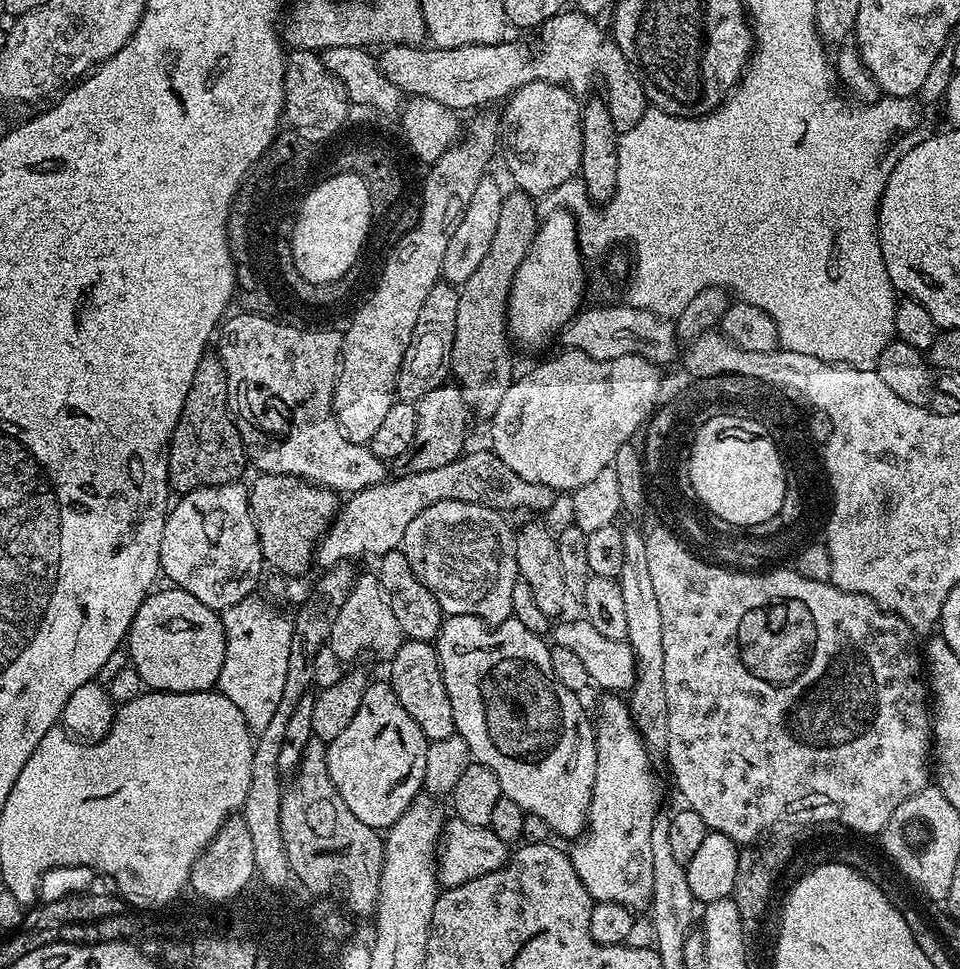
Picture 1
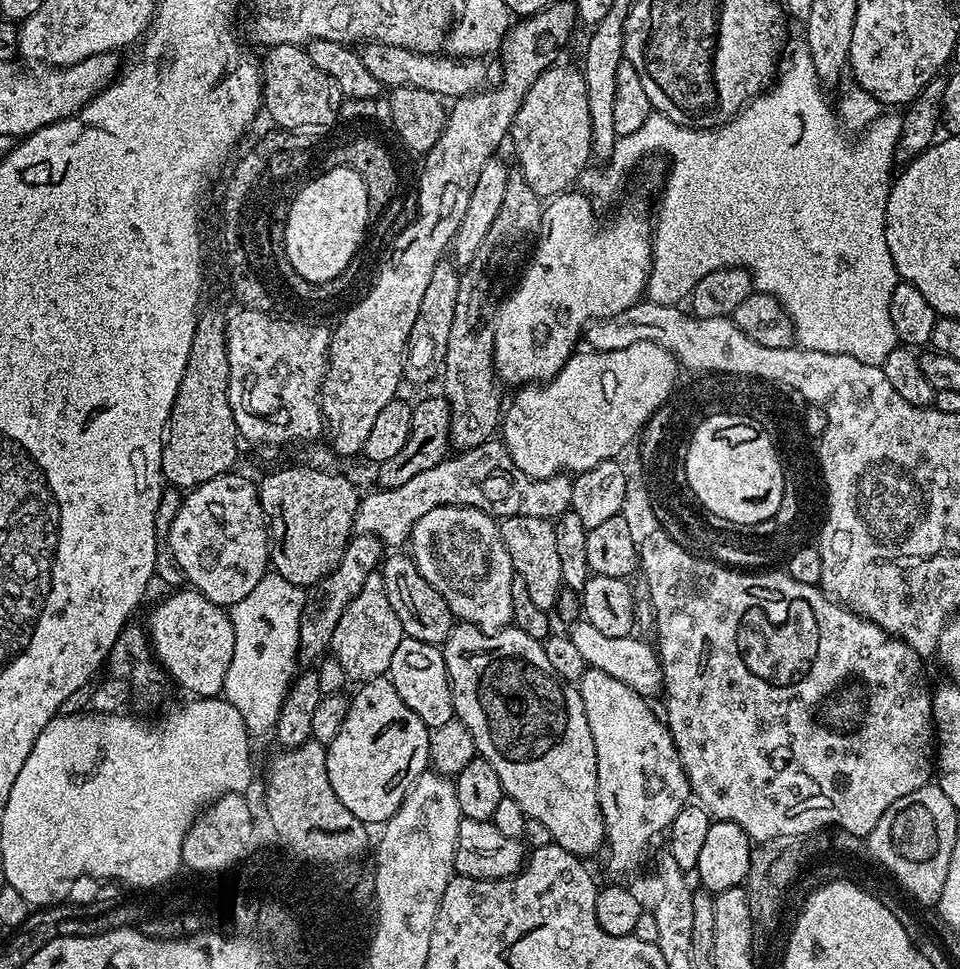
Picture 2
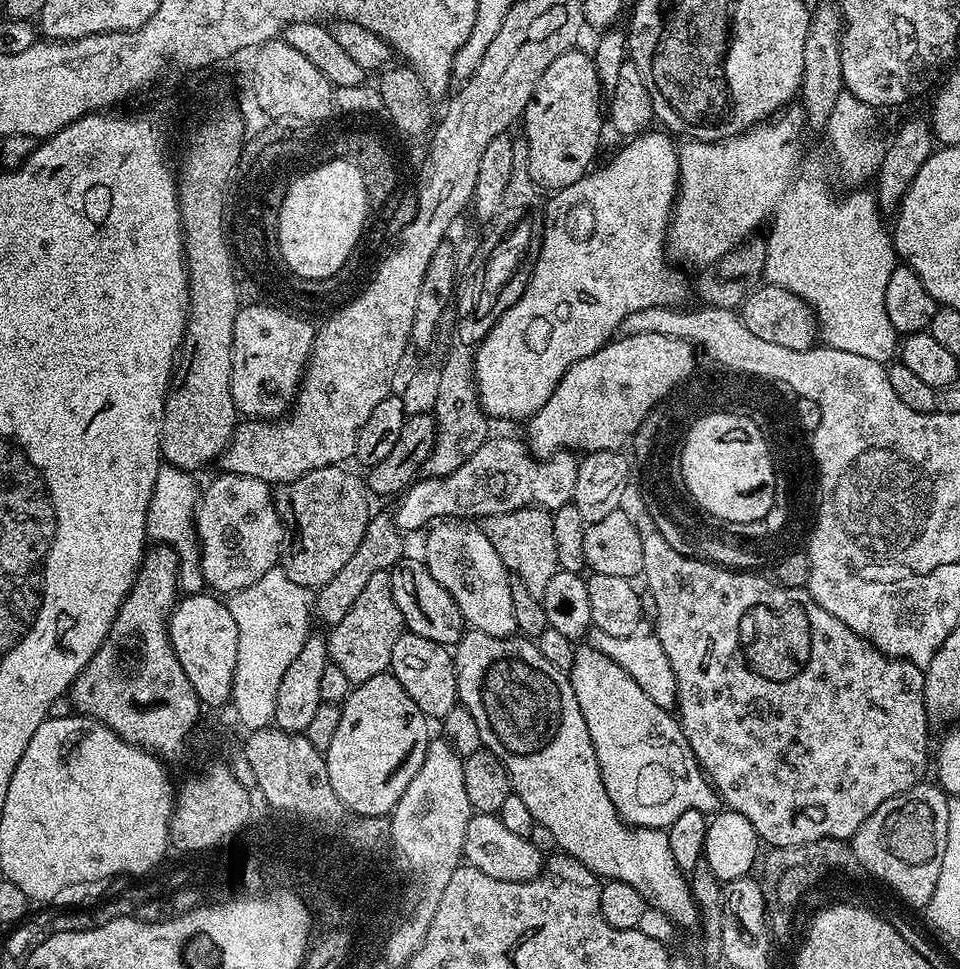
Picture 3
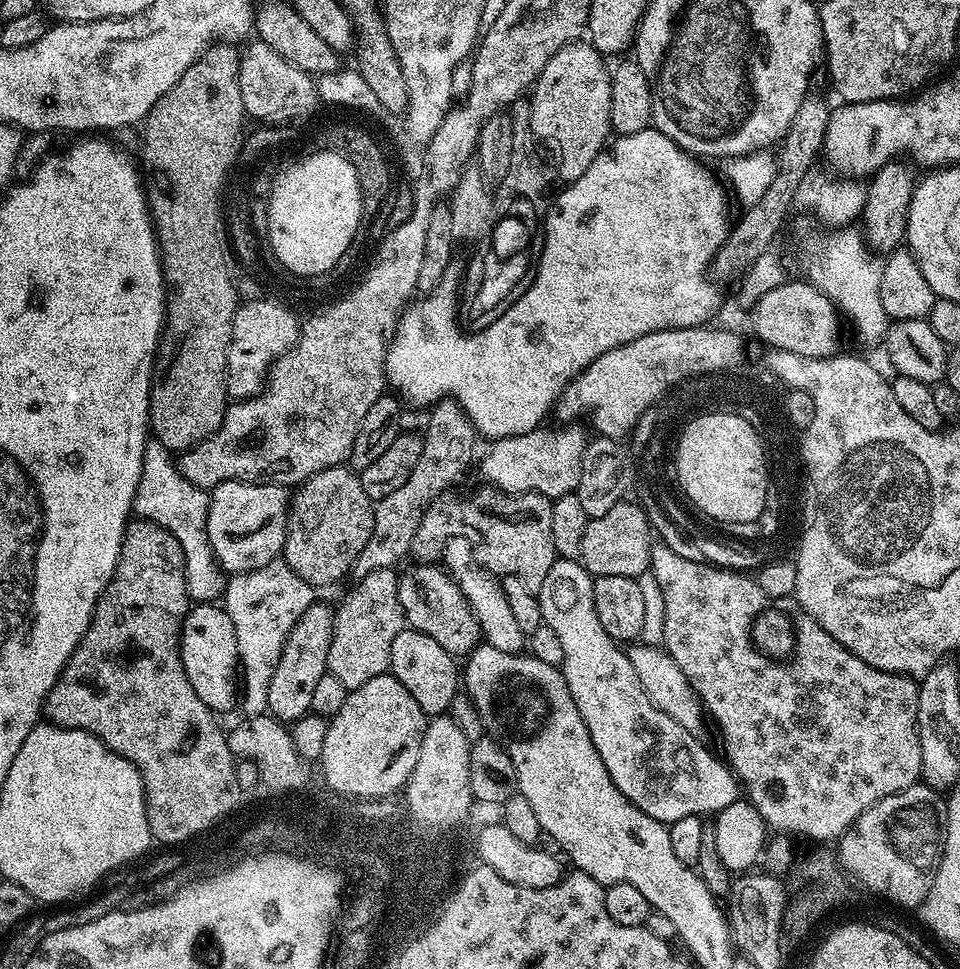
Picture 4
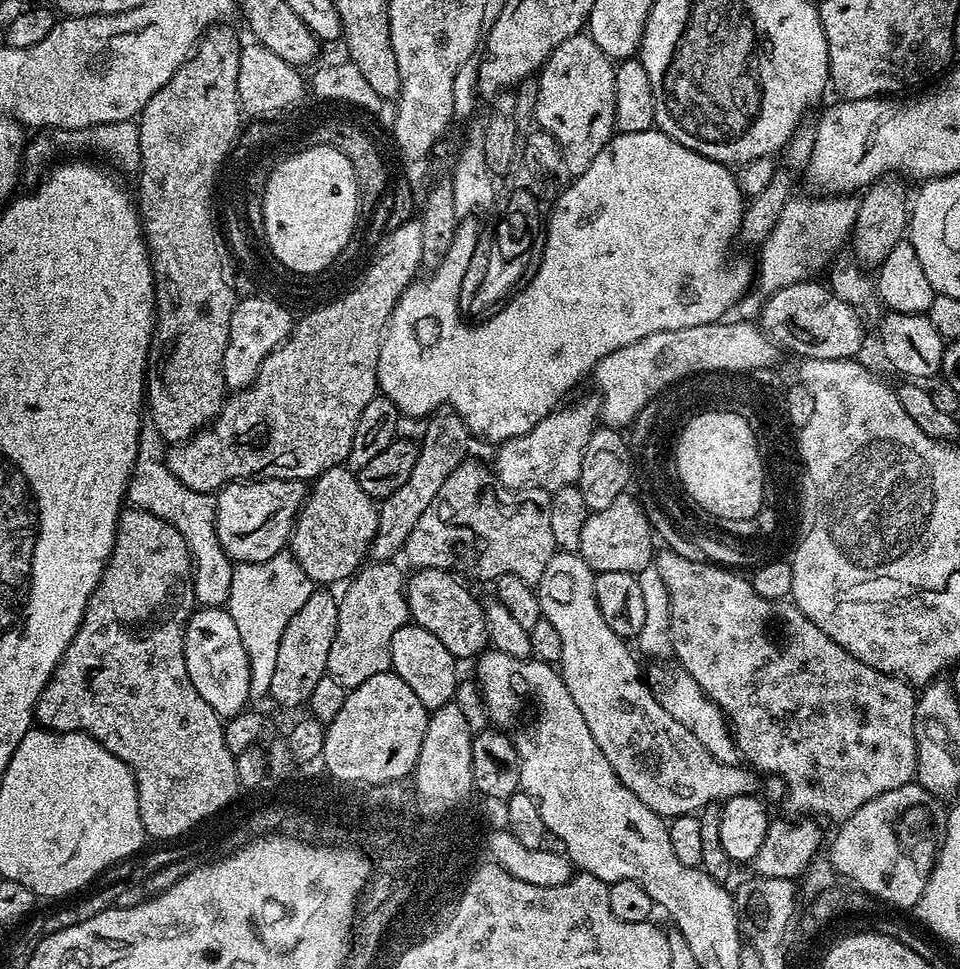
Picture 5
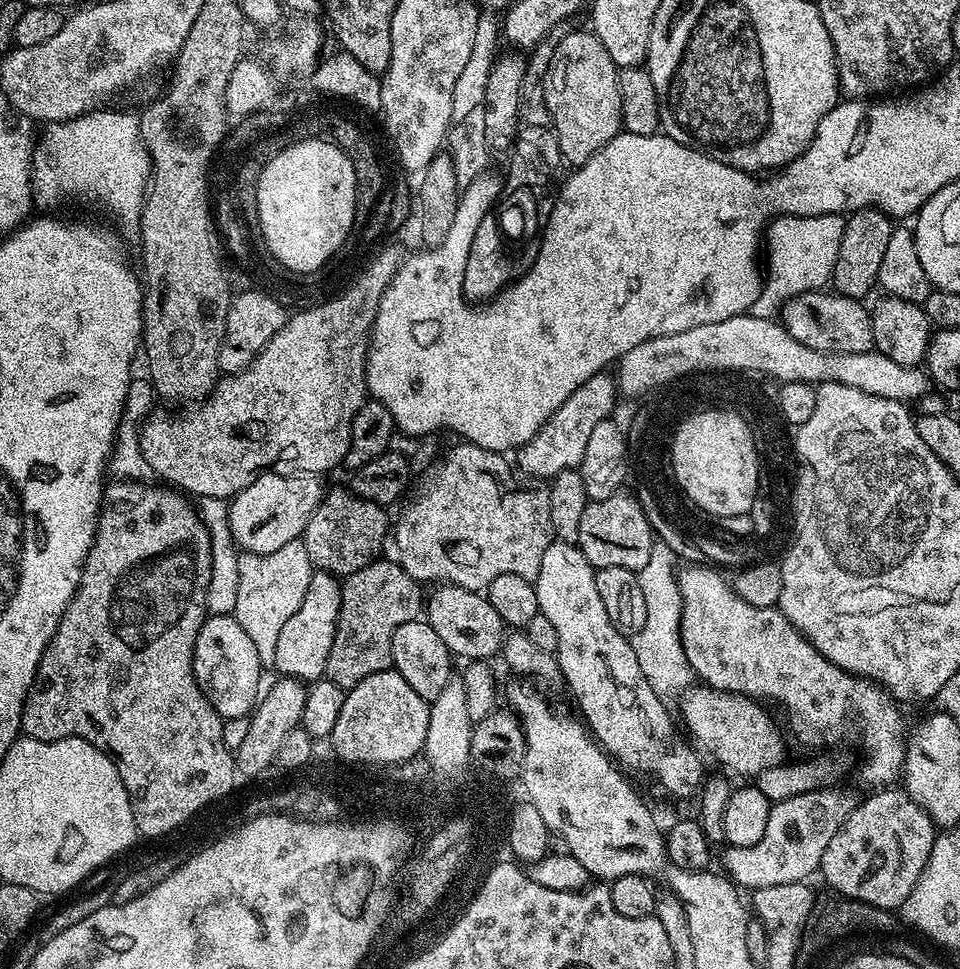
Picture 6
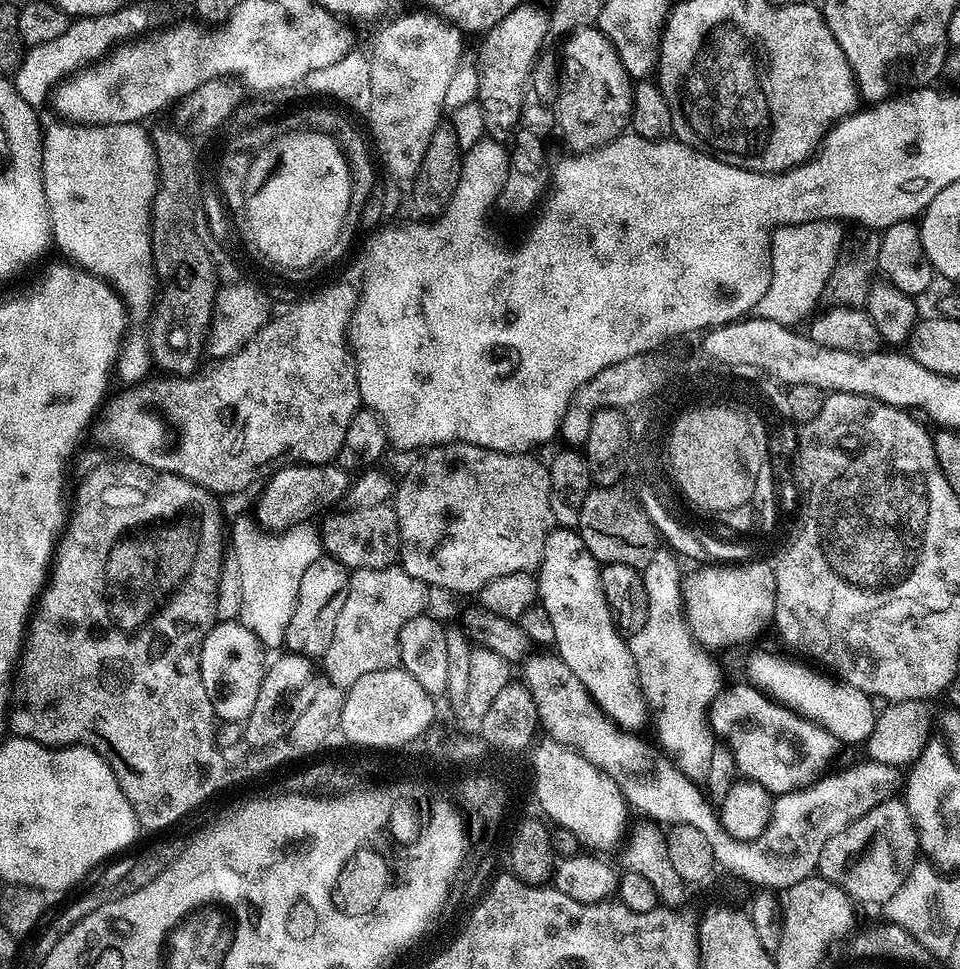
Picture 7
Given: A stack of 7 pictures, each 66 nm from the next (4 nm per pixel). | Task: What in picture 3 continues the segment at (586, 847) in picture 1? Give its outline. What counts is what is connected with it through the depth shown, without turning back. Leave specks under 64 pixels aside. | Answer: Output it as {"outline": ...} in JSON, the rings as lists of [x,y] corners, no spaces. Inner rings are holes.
{"outline":[[[577,647],[570,679],[594,742],[606,794],[627,824],[666,830],[686,810],[712,814],[721,807],[720,795],[696,761],[679,719],[669,709],[654,706],[618,662],[594,647]]]}

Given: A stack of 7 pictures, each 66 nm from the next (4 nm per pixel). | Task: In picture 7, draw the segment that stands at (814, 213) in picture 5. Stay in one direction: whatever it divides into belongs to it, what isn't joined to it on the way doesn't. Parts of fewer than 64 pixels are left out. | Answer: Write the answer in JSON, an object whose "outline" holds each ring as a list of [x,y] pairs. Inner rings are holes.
{"outline":[[[807,220],[776,229],[772,233],[770,286],[766,294],[762,294],[762,302],[758,302],[755,315],[761,320],[799,325],[799,320],[803,321],[817,307],[816,299],[819,301],[823,297],[845,235],[845,225],[839,220]]]}

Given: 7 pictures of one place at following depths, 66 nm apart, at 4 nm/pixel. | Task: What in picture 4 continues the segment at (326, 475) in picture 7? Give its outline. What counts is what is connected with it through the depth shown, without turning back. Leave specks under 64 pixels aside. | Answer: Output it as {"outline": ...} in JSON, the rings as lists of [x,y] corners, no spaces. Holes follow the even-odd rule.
{"outline":[[[227,480],[211,489],[208,538],[216,563],[228,574],[258,570],[283,553],[290,492],[283,484]]]}

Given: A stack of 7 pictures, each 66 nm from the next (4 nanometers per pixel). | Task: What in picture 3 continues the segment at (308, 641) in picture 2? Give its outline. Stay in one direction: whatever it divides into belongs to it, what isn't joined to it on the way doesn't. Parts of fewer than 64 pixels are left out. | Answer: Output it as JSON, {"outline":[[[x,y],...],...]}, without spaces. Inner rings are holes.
{"outline":[[[373,515],[366,526],[366,534],[362,534],[362,542],[358,542],[358,550],[354,550],[350,562],[346,562],[346,566],[342,566],[342,570],[338,570],[338,574],[334,574],[334,578],[330,578],[330,582],[326,582],[326,586],[322,586],[315,593],[315,619],[319,623],[321,620],[325,626],[342,622],[342,617],[350,611],[350,606],[354,606],[358,594],[362,594],[362,589],[366,587],[366,582],[370,582],[372,575],[388,572],[397,562],[405,559],[404,540],[405,533],[397,528],[396,521],[391,515]]]}

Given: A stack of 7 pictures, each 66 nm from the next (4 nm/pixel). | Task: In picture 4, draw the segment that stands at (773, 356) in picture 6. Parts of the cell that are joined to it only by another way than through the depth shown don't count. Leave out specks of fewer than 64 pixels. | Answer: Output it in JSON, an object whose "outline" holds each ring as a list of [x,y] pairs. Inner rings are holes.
{"outline":[[[712,327],[663,328],[661,332],[647,332],[642,338],[634,338],[634,342],[606,350],[606,354],[594,358],[590,366],[569,382],[555,405],[555,415],[560,415],[564,422],[588,416],[599,435],[609,440],[627,437],[631,428],[640,424],[643,412],[668,394],[668,385],[682,383],[680,376],[687,381],[688,372],[704,372],[704,368],[720,366],[727,360],[732,347],[720,337],[719,329]]]}

